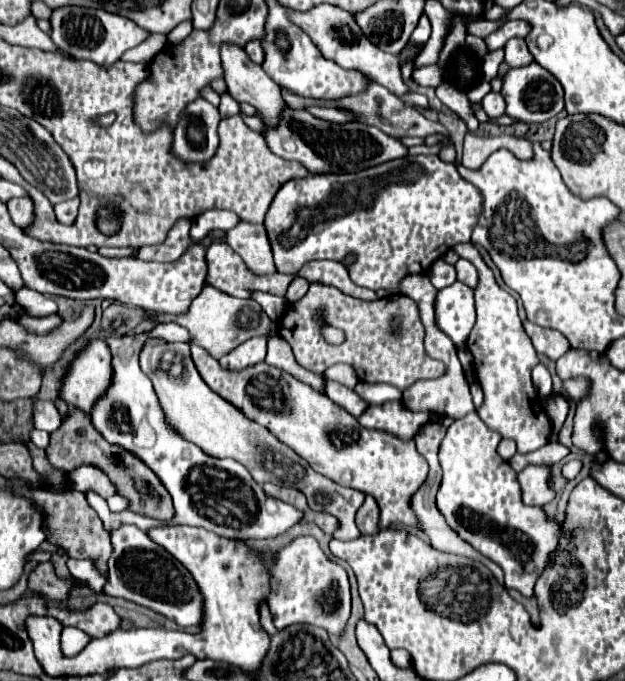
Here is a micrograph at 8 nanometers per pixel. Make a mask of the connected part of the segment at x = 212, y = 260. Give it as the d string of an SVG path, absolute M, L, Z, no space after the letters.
M212 230L212 234L208 234L208 238L212 238L212 246L208 246L208 252L206 252L206 260L208 260L208 276L206 276L206 282L216 286L218 290L222 292L228 292L230 296L236 296L236 298L248 298L250 296L250 290L262 290L262 292L270 292L270 294L276 294L276 296L284 296L286 294L286 288L290 284L290 280L294 276L288 276L288 274L270 274L270 276L254 276L246 264L242 262L242 258L232 252L232 248L224 242L224 232L220 230Z

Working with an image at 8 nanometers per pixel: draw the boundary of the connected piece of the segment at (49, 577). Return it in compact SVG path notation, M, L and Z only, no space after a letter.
M50 562L40 563L38 568L30 574L30 580L28 580L30 590L34 590L38 594L44 594L44 598L48 598L52 602L68 600L68 592L74 588L74 584L86 586L84 582L80 582L76 578L70 578L70 580L58 578Z

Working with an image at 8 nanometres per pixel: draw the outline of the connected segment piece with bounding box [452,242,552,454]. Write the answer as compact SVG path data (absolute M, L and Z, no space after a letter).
M460 242L460 246L454 246L452 250L458 256L470 260L478 270L478 286L474 288L478 320L472 328L472 334L468 336L468 350L474 356L476 376L484 390L484 404L476 412L484 424L500 432L502 438L512 438L518 446L518 452L528 454L544 446L552 434L550 418L538 404L540 400L530 378L532 368L538 364L536 350L524 332L514 296L496 284L492 270L486 266L476 246L472 242Z

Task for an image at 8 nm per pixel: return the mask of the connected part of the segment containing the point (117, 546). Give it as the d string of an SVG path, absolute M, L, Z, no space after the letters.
M122 524L110 534L114 552L108 560L110 570L106 576L108 582L104 586L104 592L146 606L174 620L178 626L198 626L202 620L202 600L188 570L134 524Z

